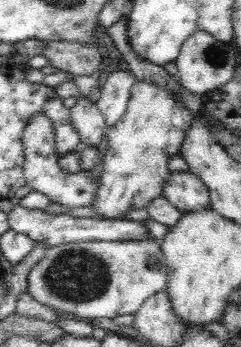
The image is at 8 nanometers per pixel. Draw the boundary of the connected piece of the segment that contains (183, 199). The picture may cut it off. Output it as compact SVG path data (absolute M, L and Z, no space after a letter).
M189 170L170 172L162 184L162 195L181 213L210 202L207 187Z

